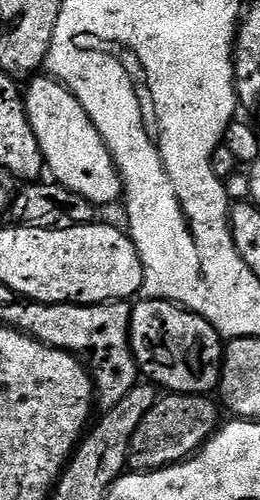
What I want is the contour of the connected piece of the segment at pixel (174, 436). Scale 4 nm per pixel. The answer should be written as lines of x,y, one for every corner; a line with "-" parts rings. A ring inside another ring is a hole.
167,394
159,398
154,408
140,421
140,429
130,442
129,470
134,473
159,471
162,467
171,467
195,455
204,444
213,437
220,426
218,411
220,407
213,398
205,395

